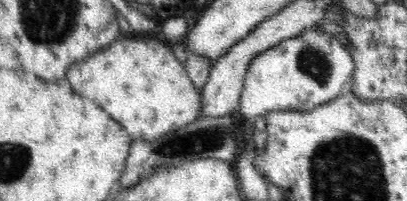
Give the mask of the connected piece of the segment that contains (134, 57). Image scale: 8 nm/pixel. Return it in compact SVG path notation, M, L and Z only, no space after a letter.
M120 37L103 50L78 63L73 63L67 71L66 79L75 94L97 102L96 105L103 108L113 120L119 122L133 141L139 138L147 142L159 140L167 132L179 130L201 117L201 108L203 108L201 90L189 80L185 65L177 60L170 44L166 42L143 42L143 40Z

